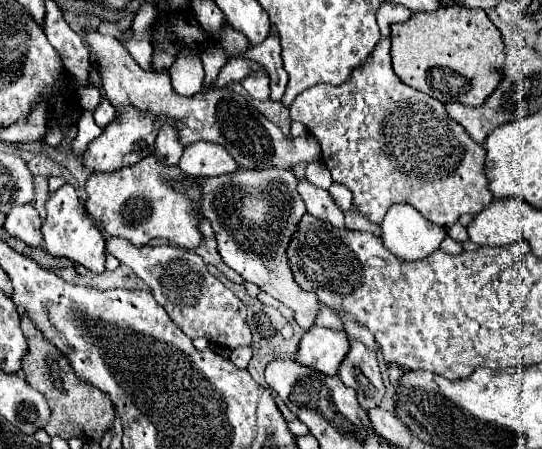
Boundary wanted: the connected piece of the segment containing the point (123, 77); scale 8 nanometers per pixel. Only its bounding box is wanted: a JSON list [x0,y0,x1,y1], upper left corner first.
[82,28,320,172]

